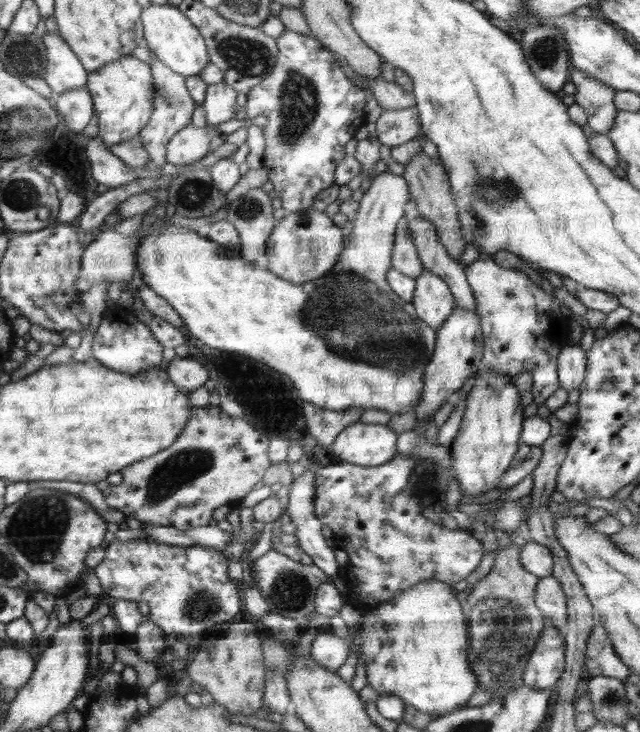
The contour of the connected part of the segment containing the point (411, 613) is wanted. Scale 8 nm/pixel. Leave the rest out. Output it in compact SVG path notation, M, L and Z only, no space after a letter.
M420 581L400 591L394 598L374 606L360 616L360 634L352 636L352 652L362 658L368 686L380 695L398 696L405 705L432 716L466 708L465 703L475 692L476 675L468 667L466 646L467 623L453 585L444 581Z

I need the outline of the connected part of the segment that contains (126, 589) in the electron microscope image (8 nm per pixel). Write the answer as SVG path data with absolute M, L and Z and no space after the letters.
M114 539L105 544L104 559L93 568L98 577L103 592L114 599L146 602L150 608L150 621L162 628L165 635L166 647L170 648L175 642L184 641L191 647L191 654L204 638L204 632L216 624L232 622L239 618L243 604L241 586L236 584L228 574L227 552L204 548L202 546L174 546L157 543L154 540L129 539L120 541Z

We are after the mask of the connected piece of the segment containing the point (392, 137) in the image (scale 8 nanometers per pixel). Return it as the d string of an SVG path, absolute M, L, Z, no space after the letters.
M415 106L402 110L385 110L375 124L374 137L390 149L408 143L421 132L419 112Z

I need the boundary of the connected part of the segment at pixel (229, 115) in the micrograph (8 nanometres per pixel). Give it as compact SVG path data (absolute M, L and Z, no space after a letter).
M225 82L208 85L205 99L201 104L204 107L207 126L220 126L240 113L236 103L237 92Z

